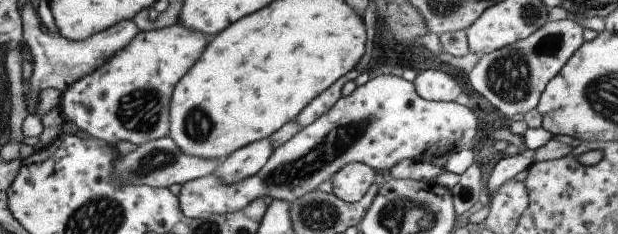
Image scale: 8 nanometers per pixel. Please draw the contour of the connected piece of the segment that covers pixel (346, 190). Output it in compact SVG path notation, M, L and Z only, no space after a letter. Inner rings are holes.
M359 162L342 167L331 179L332 194L344 202L359 201L374 181L374 171Z

